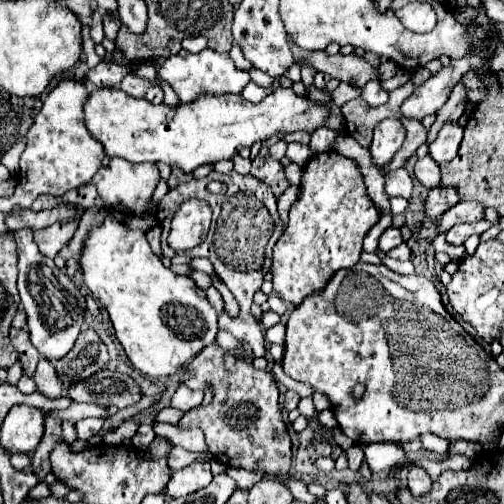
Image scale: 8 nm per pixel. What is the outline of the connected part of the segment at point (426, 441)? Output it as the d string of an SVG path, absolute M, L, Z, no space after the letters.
M425 433L425 435L419 437L419 441L423 443L425 449L437 453L439 457L445 457L445 455L447 455L447 449L449 449L449 441L447 441L447 439L437 437L437 435L433 435L433 433Z

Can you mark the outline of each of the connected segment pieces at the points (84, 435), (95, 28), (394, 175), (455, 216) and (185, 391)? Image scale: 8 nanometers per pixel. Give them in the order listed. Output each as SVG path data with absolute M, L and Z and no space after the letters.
M81 419L81 421L77 421L77 425L75 425L75 429L77 429L77 435L79 435L79 439L91 439L93 435L97 435L99 431L101 431L101 427L103 427L103 419Z
M95 7L93 9L93 15L91 15L91 39L95 41L95 43L101 43L103 41L103 37L105 37L105 33L103 33L103 13Z
M395 169L385 177L385 193L389 197L405 197L409 199L413 191L413 179L407 173L407 169Z
M461 201L455 207L451 207L447 213L441 215L439 219L439 231L447 233L447 229L451 229L457 223L475 223L481 221L485 217L485 205L483 203L475 203L475 201Z
M183 383L179 385L179 389L175 391L173 399L171 399L171 407L177 407L181 411L189 411L193 407L199 407L203 403L203 391L193 391L189 387L185 387Z

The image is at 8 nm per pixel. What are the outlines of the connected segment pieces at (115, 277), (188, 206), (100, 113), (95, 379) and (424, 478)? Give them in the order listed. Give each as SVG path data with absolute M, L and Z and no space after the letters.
M107 217L87 233L79 267L83 283L105 305L129 361L143 375L173 375L185 361L215 341L217 311L209 305L205 291L193 279L165 269L151 251L145 231L133 231L125 223Z
M187 199L179 205L171 219L167 243L171 249L191 249L207 237L211 223L211 207L201 199Z
M101 87L89 93L83 111L89 133L103 145L109 157L121 157L131 163L165 161L167 165L179 165L185 173L205 163L233 159L241 147L251 147L255 141L265 141L275 133L293 133L299 129L311 133L323 127L329 117L327 107L295 95L293 89L281 87L257 105L229 93L219 97L203 95L179 107L167 107L165 103L151 105L145 99L127 95L119 87Z
M101 369L95 375L71 385L67 389L67 397L75 403L87 401L105 407L115 405L123 409L137 403L141 399L141 393L137 383L129 375Z
M419 465L411 467L407 479L409 479L407 487L411 489L413 495L425 495L431 489L431 477L429 477L429 473L423 467L419 467Z

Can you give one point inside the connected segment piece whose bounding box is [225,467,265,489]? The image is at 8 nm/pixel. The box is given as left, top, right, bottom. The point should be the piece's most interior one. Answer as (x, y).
(245, 479)

